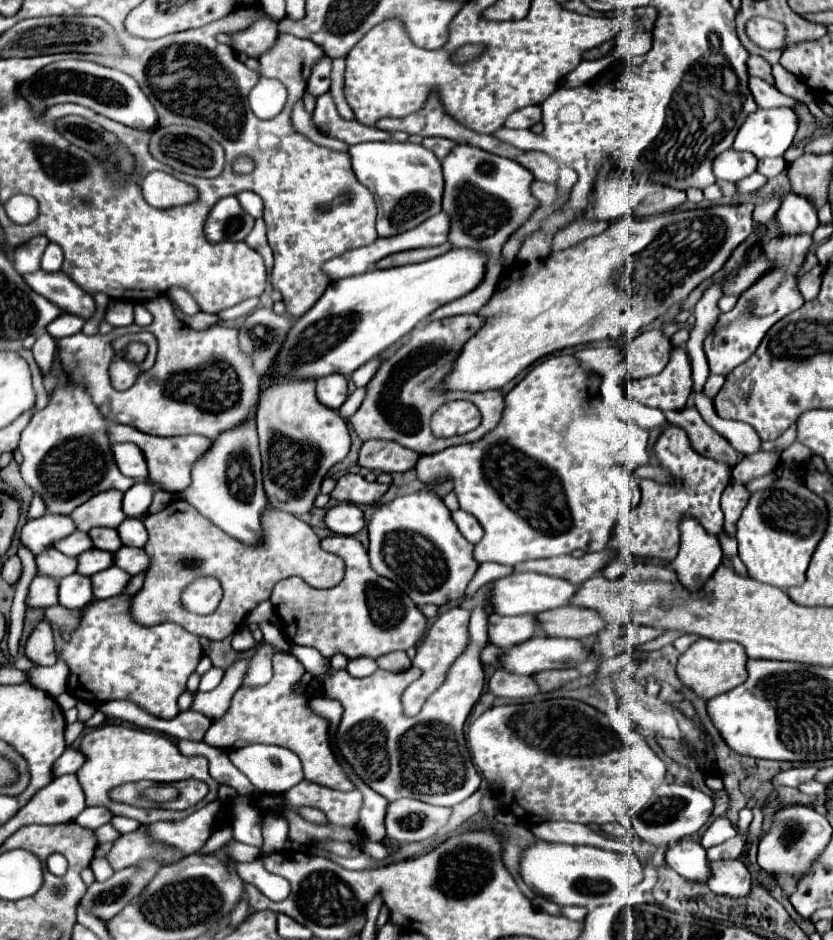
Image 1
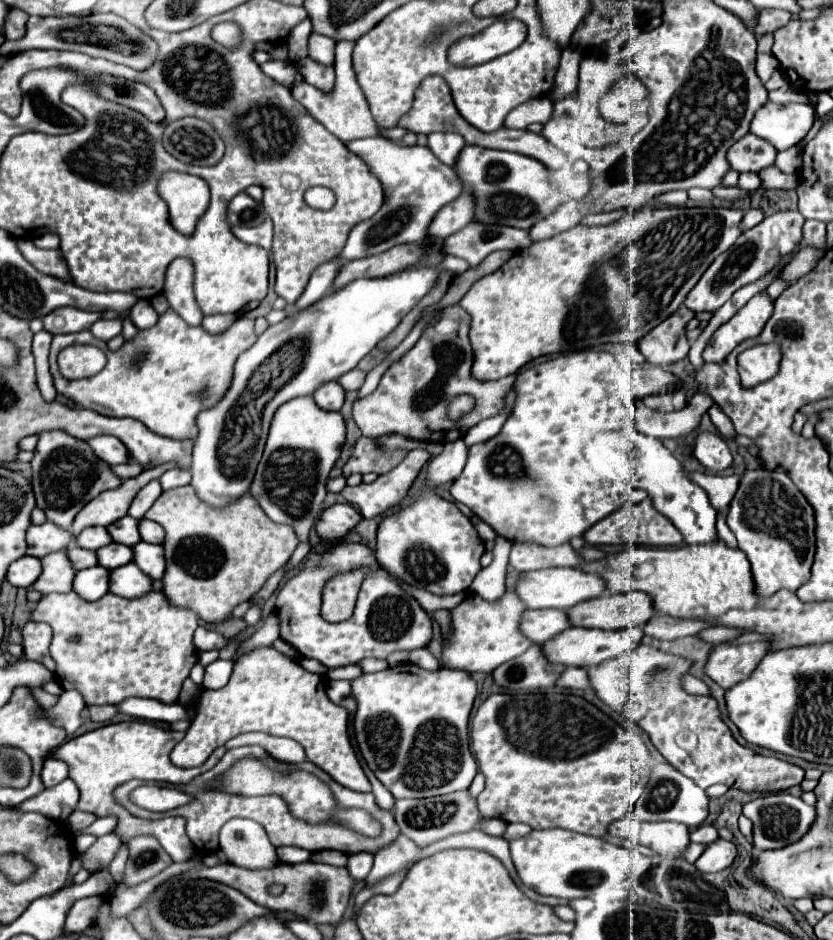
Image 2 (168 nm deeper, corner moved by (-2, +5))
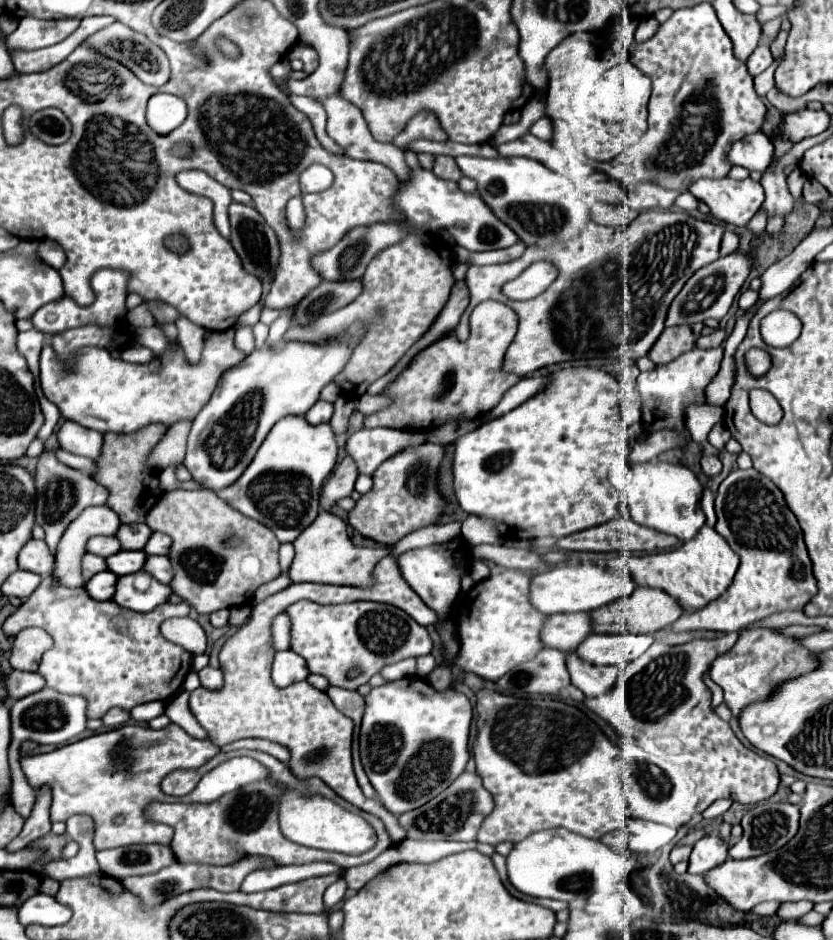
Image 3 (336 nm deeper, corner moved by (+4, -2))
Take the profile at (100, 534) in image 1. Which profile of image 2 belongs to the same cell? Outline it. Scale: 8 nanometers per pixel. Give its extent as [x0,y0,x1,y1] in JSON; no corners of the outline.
[108,516,140,546]

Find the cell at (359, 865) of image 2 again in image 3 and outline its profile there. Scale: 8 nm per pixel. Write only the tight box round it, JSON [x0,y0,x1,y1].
[324,879,346,909]

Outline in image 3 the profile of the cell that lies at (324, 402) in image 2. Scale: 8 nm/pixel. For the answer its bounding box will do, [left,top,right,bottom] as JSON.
[306,401,334,425]

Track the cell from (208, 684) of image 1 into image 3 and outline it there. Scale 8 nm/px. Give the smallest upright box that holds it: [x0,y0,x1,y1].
[198,667,224,689]

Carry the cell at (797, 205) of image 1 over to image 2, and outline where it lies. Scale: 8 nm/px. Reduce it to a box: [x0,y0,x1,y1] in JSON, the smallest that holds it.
[684,210,804,312]

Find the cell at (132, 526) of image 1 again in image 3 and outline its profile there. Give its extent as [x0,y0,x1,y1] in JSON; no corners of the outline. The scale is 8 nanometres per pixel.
[144,533,170,555]

